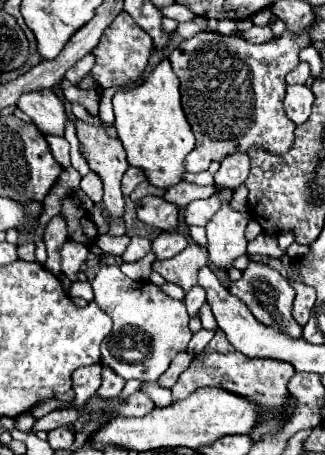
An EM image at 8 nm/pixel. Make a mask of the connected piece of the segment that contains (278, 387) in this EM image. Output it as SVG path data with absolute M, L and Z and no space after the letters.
M218 328L214 338L204 348L204 352L192 360L192 364L180 374L178 382L172 386L174 400L184 400L186 396L190 396L194 390L202 388L202 386L218 386L228 392L250 398L252 402L262 406L268 414L278 412L280 406L288 398L286 384L296 372L292 368L292 364L284 364L284 360L252 360L252 358L244 356L242 352L234 352L234 350L230 352L230 350L232 348L226 342L224 332Z

